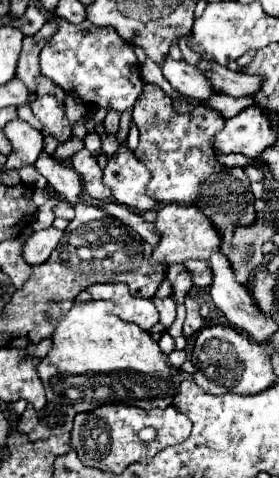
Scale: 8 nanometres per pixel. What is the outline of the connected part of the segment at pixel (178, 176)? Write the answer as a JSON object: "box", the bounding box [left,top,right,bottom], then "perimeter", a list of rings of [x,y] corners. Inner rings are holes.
{"box":[134,84,256,256],"perimeter":[[[146,84],[140,102],[134,106],[134,122],[140,130],[140,144],[134,154],[152,174],[148,194],[160,202],[182,200],[182,204],[198,206],[218,230],[222,240],[220,252],[228,256],[232,252],[236,230],[256,224],[254,194],[244,168],[224,168],[216,162],[212,150],[208,150],[208,140],[220,130],[220,126],[224,126],[224,118],[214,108],[206,110],[208,116],[202,116],[202,106],[196,106],[186,114],[176,114],[172,98],[164,96],[162,88],[156,84]],[[220,172],[228,172],[228,178],[212,178],[212,174]]]}

